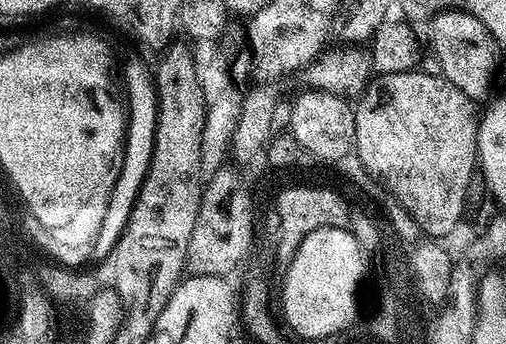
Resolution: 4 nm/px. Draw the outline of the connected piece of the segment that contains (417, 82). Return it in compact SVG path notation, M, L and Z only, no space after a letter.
M437 72L383 73L366 86L365 93L354 105L356 135L354 149L371 178L387 181L395 189L396 199L411 217L416 219L421 232L430 239L446 239L462 221L466 209L466 192L470 180L476 177L478 164L478 119L476 103L460 87Z

